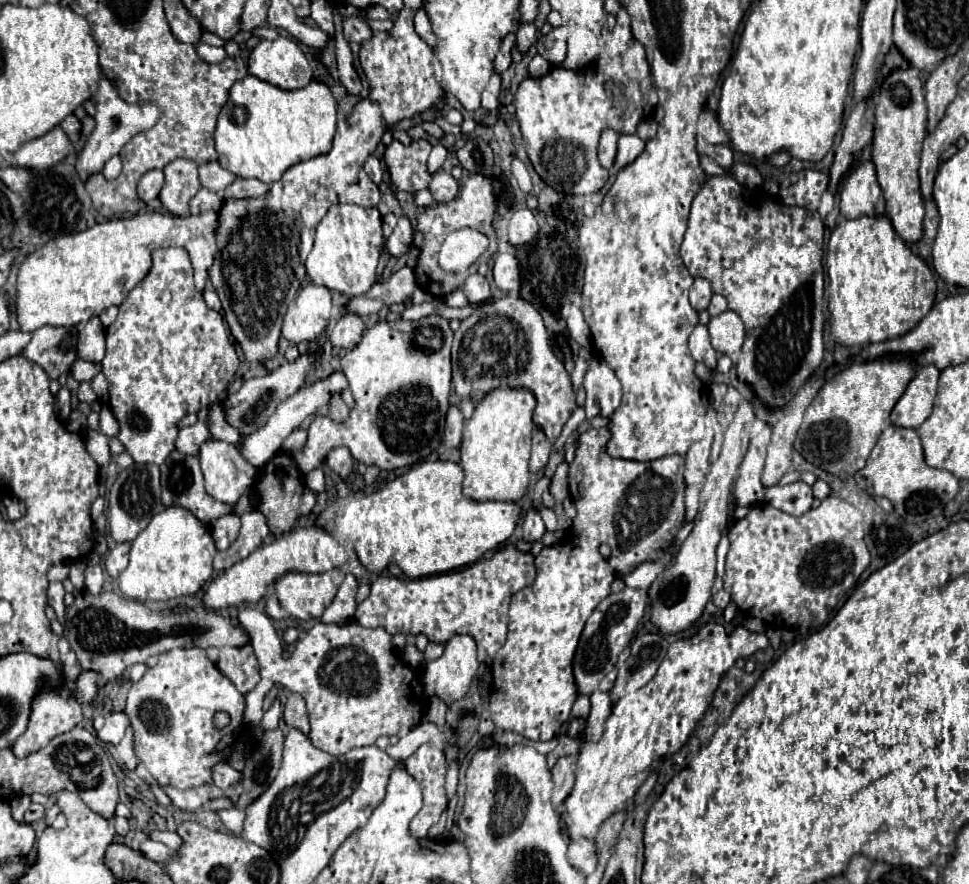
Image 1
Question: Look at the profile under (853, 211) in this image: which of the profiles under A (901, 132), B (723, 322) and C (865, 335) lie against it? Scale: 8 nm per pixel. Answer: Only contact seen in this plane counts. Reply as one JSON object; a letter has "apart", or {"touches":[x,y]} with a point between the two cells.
{"A":{"touches":[879,185]},"B":"apart","C":{"touches":[864,215]}}

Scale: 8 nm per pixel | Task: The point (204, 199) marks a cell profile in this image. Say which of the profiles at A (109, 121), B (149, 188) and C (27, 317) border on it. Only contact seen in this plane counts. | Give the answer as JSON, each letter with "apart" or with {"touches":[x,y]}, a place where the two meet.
{"A":"apart","B":"apart","C":{"touches":[204,211]}}

